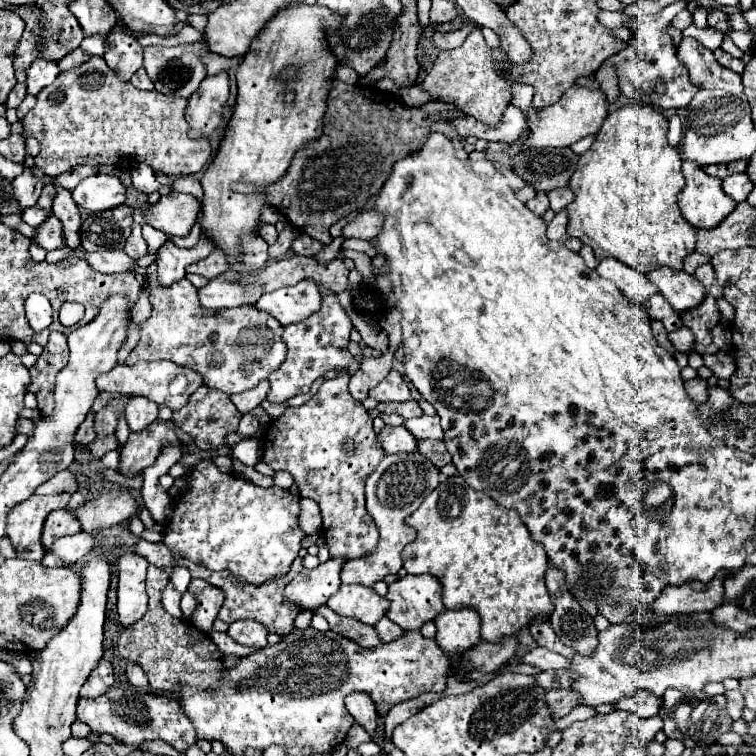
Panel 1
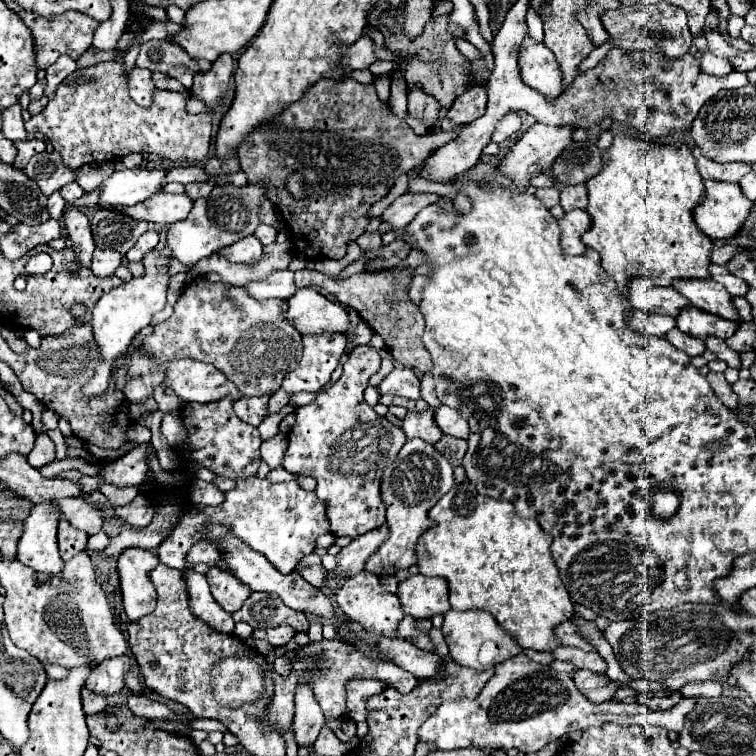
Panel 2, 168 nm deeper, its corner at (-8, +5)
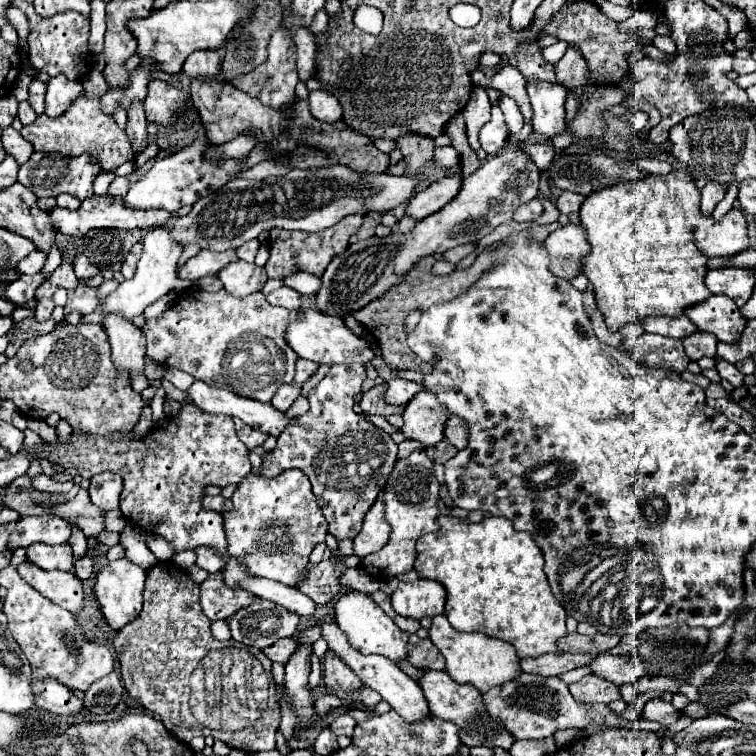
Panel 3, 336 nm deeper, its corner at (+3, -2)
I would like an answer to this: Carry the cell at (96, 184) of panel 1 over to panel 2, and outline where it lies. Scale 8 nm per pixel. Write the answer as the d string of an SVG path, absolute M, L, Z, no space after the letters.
M131 168L113 172L103 184L101 184L101 202L99 206L133 206L139 204L153 194L157 194L163 188L165 168Z

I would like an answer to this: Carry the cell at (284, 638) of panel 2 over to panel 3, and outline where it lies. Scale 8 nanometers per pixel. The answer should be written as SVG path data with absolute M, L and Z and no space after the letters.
M284 637L284 639L278 639L272 647L262 649L262 653L264 653L270 661L286 663L286 661L290 659L290 655L294 653L294 649L296 649L296 641L290 639L290 637Z

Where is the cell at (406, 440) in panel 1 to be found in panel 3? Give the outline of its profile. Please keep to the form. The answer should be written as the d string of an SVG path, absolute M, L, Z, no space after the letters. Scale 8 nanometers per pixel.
M420 391L404 411L402 433L406 439L418 441L424 447L432 447L444 439L444 423L448 411L438 403L436 395L430 391Z

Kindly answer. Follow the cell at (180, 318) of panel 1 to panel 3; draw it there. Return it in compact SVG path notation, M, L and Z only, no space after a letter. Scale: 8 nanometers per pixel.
M222 289L218 293L198 291L196 295L188 295L188 297L176 301L160 317L148 319L146 325L142 327L142 333L148 343L148 351L146 351L148 359L164 367L176 367L180 371L190 373L194 379L200 379L208 385L232 389L236 391L236 395L244 395L260 403L268 403L272 395L278 391L278 387L294 379L294 365L298 355L284 341L284 331L288 323L296 319L296 311L270 305L262 293L252 293L244 299L238 299Z

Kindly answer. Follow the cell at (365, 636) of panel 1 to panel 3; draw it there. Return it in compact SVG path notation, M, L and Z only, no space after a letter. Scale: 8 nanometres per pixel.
M422 669L418 685L424 691L424 697L430 705L430 711L434 715L438 715L440 719L454 721L462 729L460 739L466 747L484 745L490 749L502 747L506 751L512 747L512 743L514 743L512 737L506 731L500 731L500 727L496 727L496 723L492 723L492 719L488 719L488 715L484 715L484 711L480 711L480 693L472 685L458 685L448 675L444 675L444 671L434 671L434 669Z

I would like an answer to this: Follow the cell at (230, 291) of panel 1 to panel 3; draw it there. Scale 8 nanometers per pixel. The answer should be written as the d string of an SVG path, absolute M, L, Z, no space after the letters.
M282 285L280 289L276 289L272 293L266 293L266 301L270 305L278 305L278 307L286 307L286 309L300 309L302 307L300 295L286 285Z

